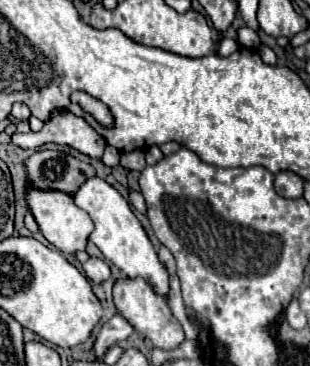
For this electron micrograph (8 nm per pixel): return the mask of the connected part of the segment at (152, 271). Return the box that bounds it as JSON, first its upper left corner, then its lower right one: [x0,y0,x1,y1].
[74,177,170,297]

